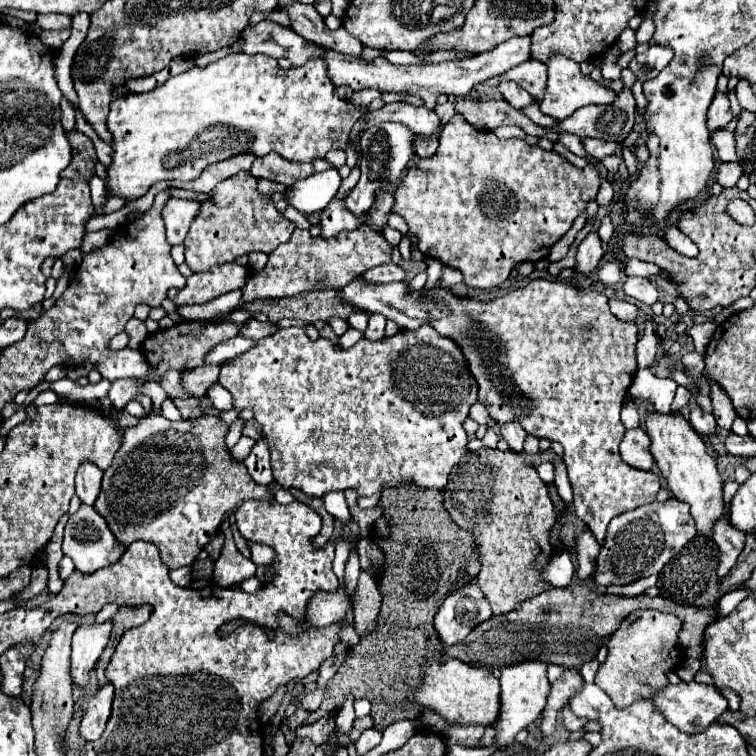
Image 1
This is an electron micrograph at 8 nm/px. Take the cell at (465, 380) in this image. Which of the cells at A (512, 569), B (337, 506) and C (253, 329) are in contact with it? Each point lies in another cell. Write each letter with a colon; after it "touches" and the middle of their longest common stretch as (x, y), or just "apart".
A: touches (453, 468)
B: touches (332, 491)
C: touches (268, 335)

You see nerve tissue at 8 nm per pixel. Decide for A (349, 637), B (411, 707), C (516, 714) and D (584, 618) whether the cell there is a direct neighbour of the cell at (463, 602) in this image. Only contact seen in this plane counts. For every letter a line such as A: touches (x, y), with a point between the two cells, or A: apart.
A: apart
B: touches (439, 608)
C: apart
D: touches (469, 632)

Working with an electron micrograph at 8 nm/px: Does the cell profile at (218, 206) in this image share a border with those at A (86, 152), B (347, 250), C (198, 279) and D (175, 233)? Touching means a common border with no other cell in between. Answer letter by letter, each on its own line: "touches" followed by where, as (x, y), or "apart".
A: apart
B: touches (283, 242)
C: touches (212, 265)
D: touches (191, 223)

